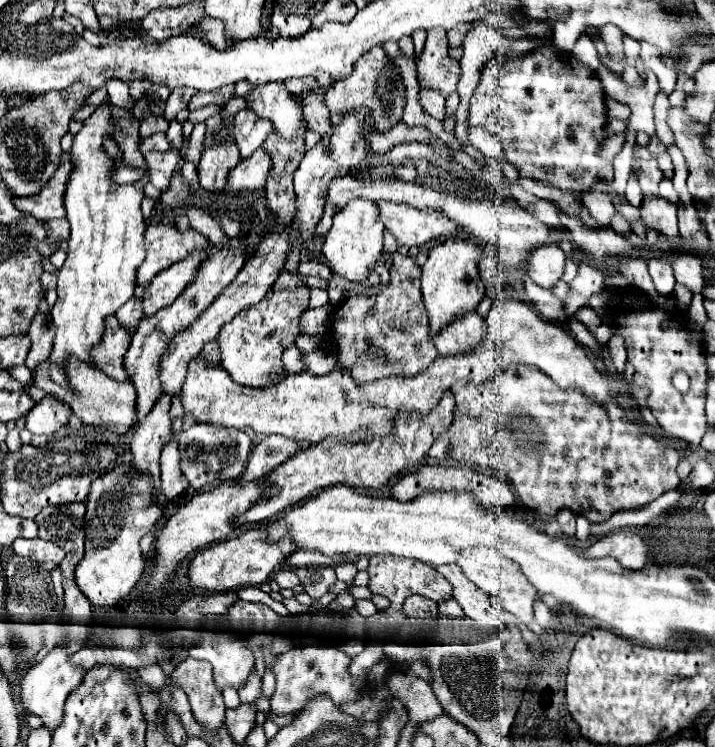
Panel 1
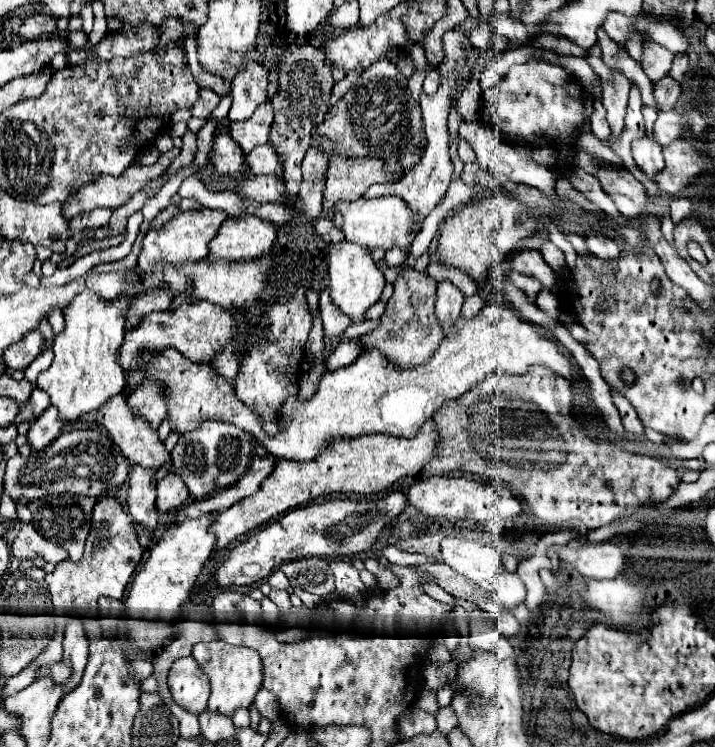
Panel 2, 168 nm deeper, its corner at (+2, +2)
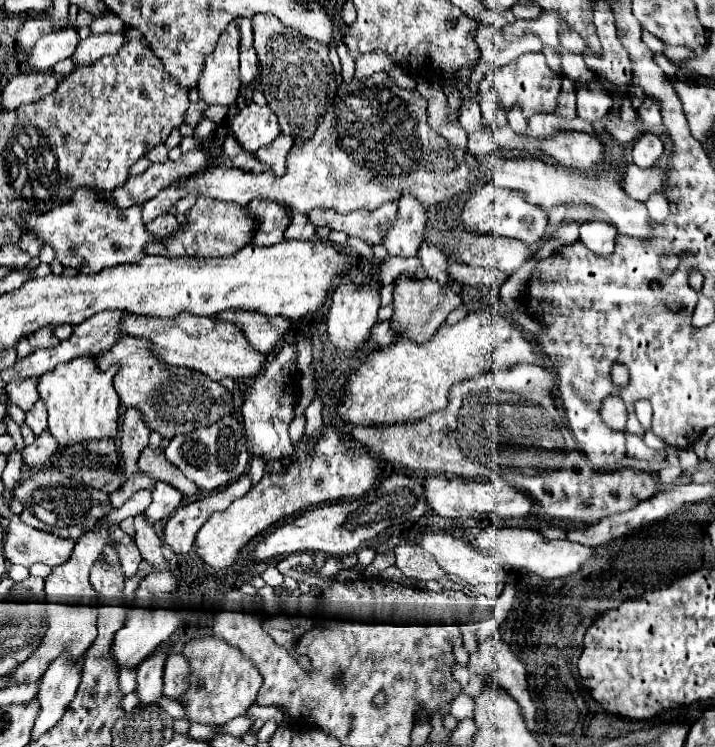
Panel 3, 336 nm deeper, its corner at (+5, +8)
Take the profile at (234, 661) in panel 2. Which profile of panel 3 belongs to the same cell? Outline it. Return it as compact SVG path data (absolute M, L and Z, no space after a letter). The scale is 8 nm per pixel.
M199 637L185 645L183 655L189 661L189 687L181 695L179 703L187 709L187 719L203 725L223 725L239 715L245 715L247 709L255 703L257 691L263 683L259 671L239 653L231 649L227 641L215 637Z

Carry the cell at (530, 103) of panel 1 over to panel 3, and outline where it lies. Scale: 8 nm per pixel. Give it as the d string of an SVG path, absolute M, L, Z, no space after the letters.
M529 52L519 57L519 95L496 90L504 111L514 104L521 103L523 115L531 117L547 109L555 109L562 86L561 74L551 70L541 52Z

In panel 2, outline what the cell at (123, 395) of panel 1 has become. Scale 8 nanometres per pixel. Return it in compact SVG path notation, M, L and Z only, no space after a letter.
M126 393L114 395L98 411L82 415L80 421L90 421L90 423L96 423L96 425L104 427L110 433L110 437L114 439L114 445L118 445L120 453L134 465L140 463L142 467L162 467L164 463L170 461L170 453L166 451L164 443L158 439L156 429L150 423L146 423L146 419L140 419L138 415L134 415L134 411L128 405Z

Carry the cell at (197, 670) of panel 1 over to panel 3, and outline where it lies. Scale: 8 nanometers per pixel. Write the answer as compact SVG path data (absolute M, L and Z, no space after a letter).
M181 653L167 655L163 669L163 695L171 699L179 699L187 691L187 673L189 673L189 665Z

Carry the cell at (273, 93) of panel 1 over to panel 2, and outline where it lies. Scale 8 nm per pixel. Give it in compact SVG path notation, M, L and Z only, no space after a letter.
M250 63L242 75L234 77L232 83L232 109L228 117L232 121L242 121L248 119L256 107L262 103L268 103L268 71L264 67L258 67L256 63Z

